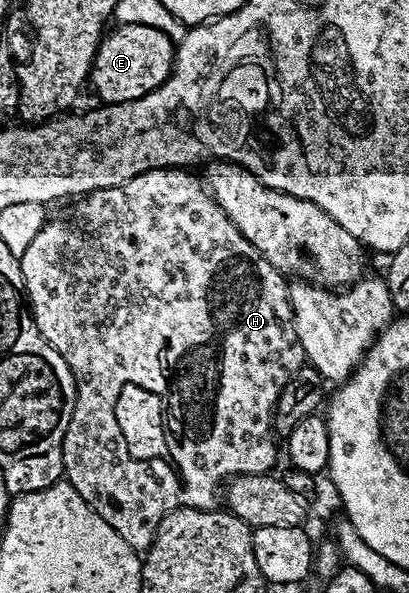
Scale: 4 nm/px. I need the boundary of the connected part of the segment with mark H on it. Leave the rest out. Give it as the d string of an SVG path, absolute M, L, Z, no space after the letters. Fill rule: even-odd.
M182 167L150 169L147 173L141 173L132 179L128 179L123 185L108 187L107 189L97 189L91 193L79 196L77 200L73 202L75 205L71 207L70 214L68 214L67 217L58 217L55 221L54 218L47 220L46 224L33 239L32 243L28 244L28 249L24 251L21 257L22 278L26 284L26 300L30 307L31 318L36 323L36 327L44 340L46 340L53 349L60 351L64 363L68 363L68 367L74 376L76 403L74 404L74 410L72 411L72 419L68 423L68 431L64 435L64 447L62 448L62 454L64 455L62 472L65 480L69 481L72 487L76 487L76 491L80 491L80 499L84 499L88 503L88 507L92 507L92 511L96 511L96 515L100 515L100 519L104 519L104 523L108 523L108 527L112 527L116 531L116 535L120 535L120 539L124 539L124 543L128 543L135 551L145 551L149 549L150 544L154 541L158 525L172 511L176 511L177 509L218 509L220 502L224 497L224 486L229 482L231 477L270 473L271 470L273 470L273 465L278 461L278 453L280 457L280 445L276 440L274 431L274 408L276 407L276 403L280 399L280 393L284 391L286 384L294 378L296 371L300 371L304 364L302 344L296 335L294 312L290 306L290 285L288 284L287 278L279 269L272 267L272 263L268 263L268 259L264 259L264 255L260 255L260 251L256 251L256 247L252 247L252 243L248 243L248 239L244 239L244 235L240 235L240 231L232 223L232 219L228 219L228 215L224 215L224 211L214 201L214 197L211 195L209 189L206 188L205 184L203 184L199 178L197 181L192 174L186 172L190 171L187 171ZM126 387L138 387L138 389L146 391L146 393L150 393L152 397L158 399L158 405L160 405L160 431L162 431L162 439L164 439L164 451L162 451L162 453L138 457L138 455L134 455L134 453L130 451L128 441L126 441L126 435L124 435L122 425L120 425L120 421L118 421L118 403L120 403L120 397L122 397L122 393L124 393Z

